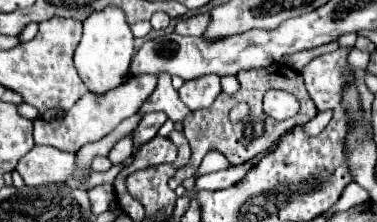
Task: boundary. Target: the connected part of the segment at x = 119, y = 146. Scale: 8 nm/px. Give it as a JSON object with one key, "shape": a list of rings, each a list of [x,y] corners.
{"shape":[[[128,133],[126,137],[122,137],[122,139],[110,149],[110,161],[112,161],[114,165],[118,165],[118,163],[122,163],[124,159],[128,159],[130,153],[132,153],[132,145],[134,145],[134,139],[132,139],[132,133]]]}

